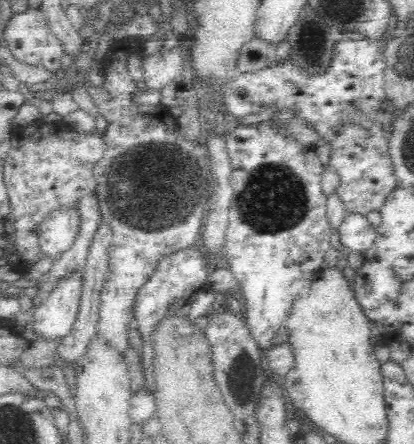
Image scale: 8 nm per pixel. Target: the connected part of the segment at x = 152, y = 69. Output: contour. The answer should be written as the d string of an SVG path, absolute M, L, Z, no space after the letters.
M179 44L173 48L165 48L163 45L157 52L145 56L143 89L161 90L177 76L183 74L185 60L188 58L190 58L190 52Z

